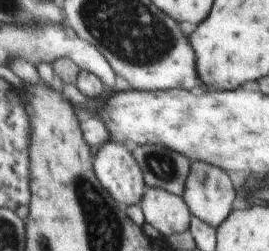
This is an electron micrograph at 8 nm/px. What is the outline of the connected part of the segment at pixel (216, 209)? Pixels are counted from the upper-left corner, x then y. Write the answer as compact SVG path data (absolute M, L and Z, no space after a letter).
M191 162L182 195L191 215L217 227L233 210L237 191L222 168L208 162Z

